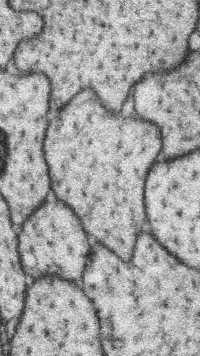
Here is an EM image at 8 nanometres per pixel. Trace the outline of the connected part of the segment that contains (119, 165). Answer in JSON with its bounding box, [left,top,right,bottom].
[44,89,162,263]

